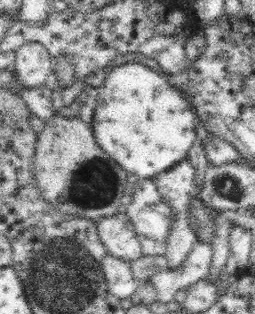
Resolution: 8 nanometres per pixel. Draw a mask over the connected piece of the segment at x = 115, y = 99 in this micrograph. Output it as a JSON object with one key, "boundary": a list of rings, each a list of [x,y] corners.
{"boundary":[[[126,62],[109,69],[103,83],[98,87],[97,103],[92,125],[96,143],[104,153],[112,155],[122,169],[139,175],[140,178],[153,178],[155,175],[174,167],[186,155],[196,139],[197,115],[186,93],[168,82],[167,74],[156,72],[140,62]]]}

